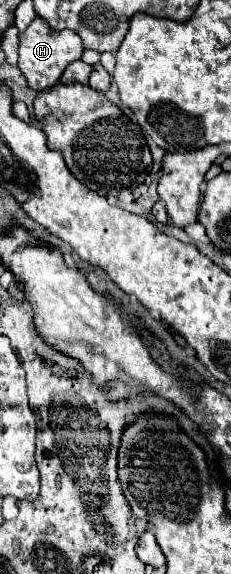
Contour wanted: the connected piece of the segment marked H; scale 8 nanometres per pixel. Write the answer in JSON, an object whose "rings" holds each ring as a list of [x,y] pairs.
{"rings":[[[36,17],[28,27],[26,31],[20,33],[20,49],[18,49],[18,67],[20,71],[24,73],[26,81],[28,81],[28,87],[34,89],[34,91],[44,91],[44,89],[50,89],[58,83],[60,75],[64,73],[64,69],[80,59],[84,53],[84,47],[82,47],[82,39],[76,31],[70,31],[70,29],[64,29],[64,31],[54,31],[46,21],[42,21],[40,17]]]}

